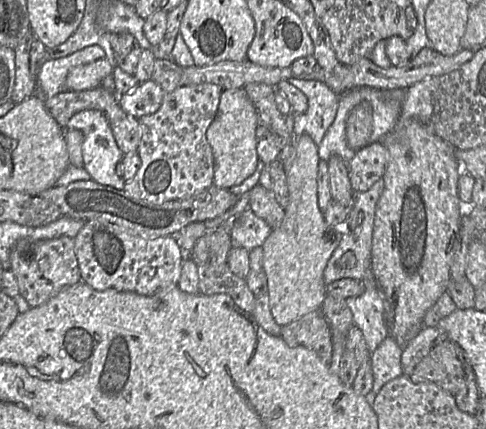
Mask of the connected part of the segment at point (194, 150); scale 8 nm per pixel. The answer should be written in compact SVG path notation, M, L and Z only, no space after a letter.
M216 84L184 85L165 93L159 109L138 119L140 140L137 153L141 165L133 179L125 182L123 191L132 198L152 205L186 199L213 185L214 157L207 140L207 129L214 120L223 89Z

